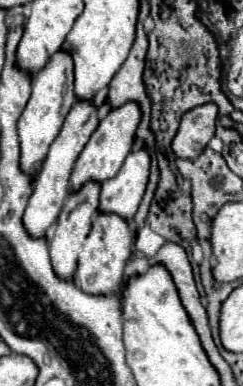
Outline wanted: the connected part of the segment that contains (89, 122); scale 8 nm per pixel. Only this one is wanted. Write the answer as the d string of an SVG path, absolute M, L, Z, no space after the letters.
M79 100L73 104L71 112L67 114L63 128L59 132L59 136L55 138L55 142L49 148L49 154L41 166L41 172L35 176L33 182L33 194L27 202L25 214L23 214L23 228L27 230L29 236L33 238L43 238L49 230L49 226L57 220L65 198L67 198L67 184L69 184L69 176L71 176L71 168L79 156L79 152L85 148L89 136L95 132L99 120L97 120L97 108L93 106L91 100Z

